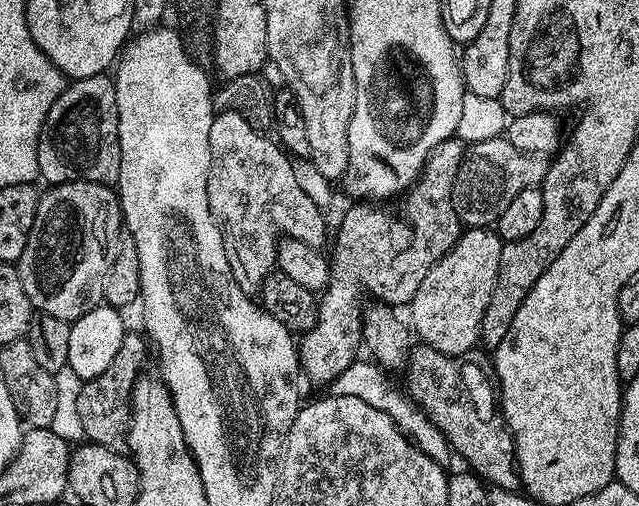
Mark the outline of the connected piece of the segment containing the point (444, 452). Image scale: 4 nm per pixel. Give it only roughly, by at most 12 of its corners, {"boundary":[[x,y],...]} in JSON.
{"boundary":[[359,358],[330,384],[336,396],[383,410],[441,468],[453,451],[374,361]]}

